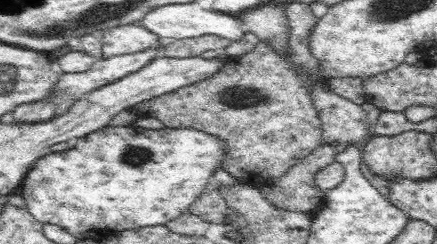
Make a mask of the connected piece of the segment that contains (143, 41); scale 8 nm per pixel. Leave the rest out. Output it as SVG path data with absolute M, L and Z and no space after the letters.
M138 24L118 25L102 32L103 57L134 53L152 47L159 38Z

